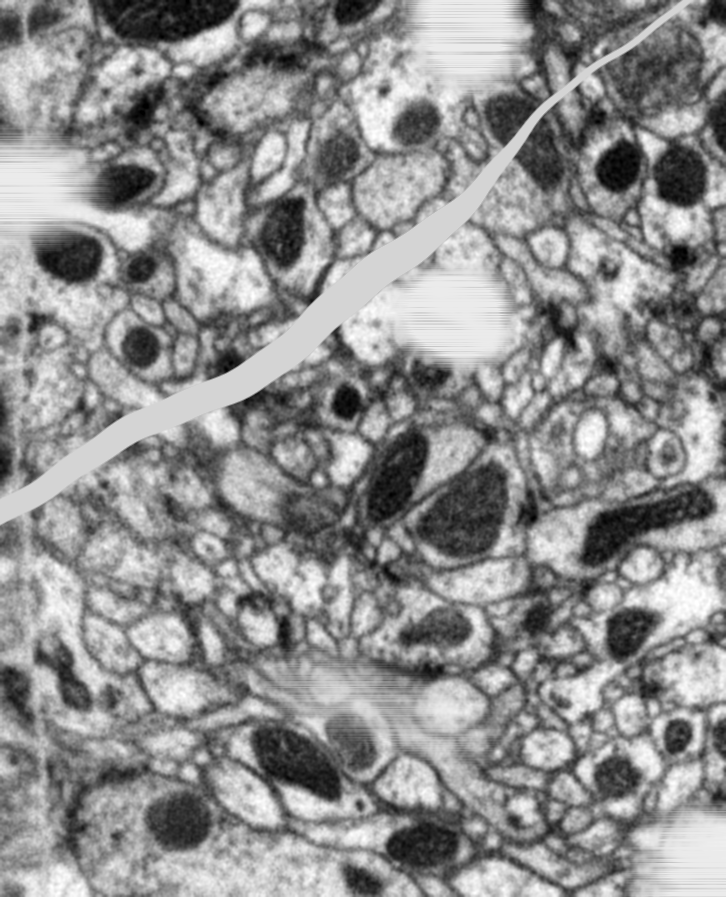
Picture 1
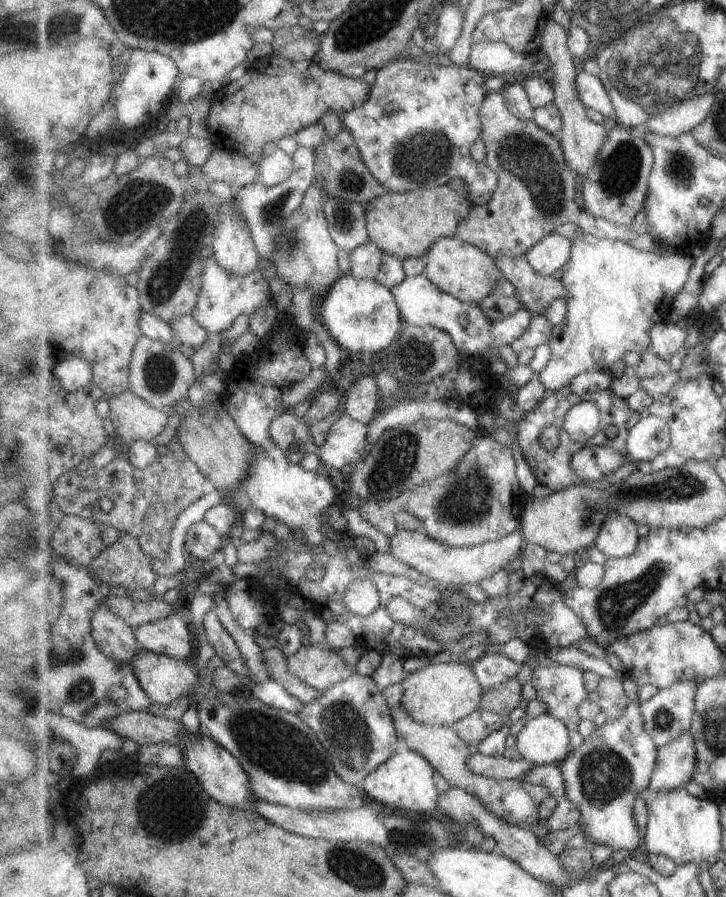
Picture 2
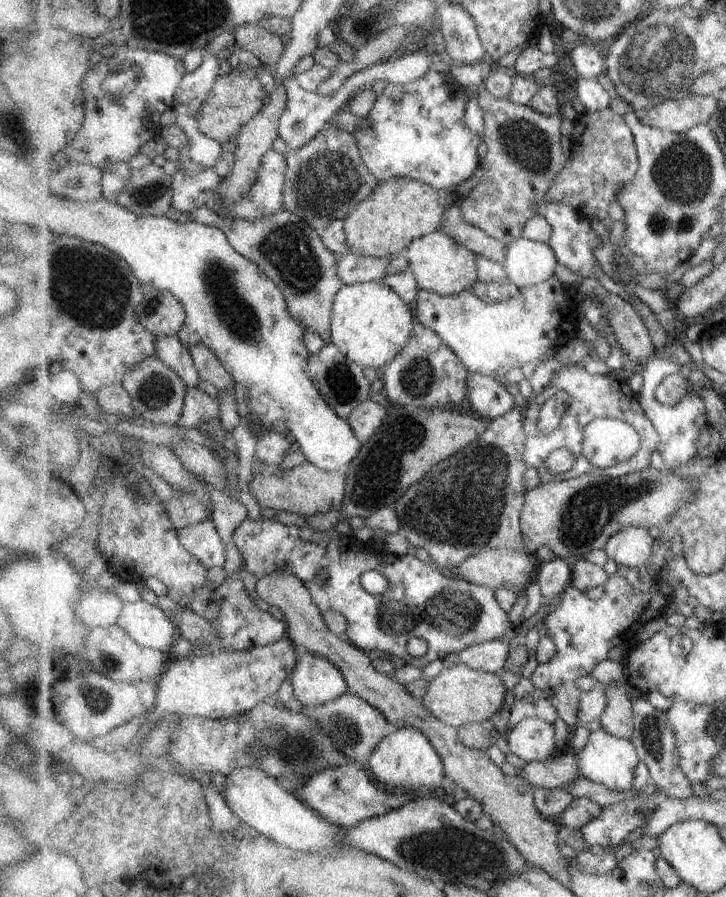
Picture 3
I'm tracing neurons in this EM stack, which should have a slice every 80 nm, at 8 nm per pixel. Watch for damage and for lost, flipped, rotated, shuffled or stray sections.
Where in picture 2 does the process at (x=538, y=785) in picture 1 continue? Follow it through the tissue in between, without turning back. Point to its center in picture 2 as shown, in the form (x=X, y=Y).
(x=501, y=767)

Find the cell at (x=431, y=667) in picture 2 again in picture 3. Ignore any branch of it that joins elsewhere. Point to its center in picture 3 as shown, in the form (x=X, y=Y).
(x=459, y=695)

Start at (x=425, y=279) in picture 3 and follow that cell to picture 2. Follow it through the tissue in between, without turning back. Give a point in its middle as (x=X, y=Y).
(x=470, y=273)

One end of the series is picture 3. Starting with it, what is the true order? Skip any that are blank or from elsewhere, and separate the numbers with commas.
3, 1, 2

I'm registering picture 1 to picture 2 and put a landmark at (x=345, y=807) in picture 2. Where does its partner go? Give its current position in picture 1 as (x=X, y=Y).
(x=352, y=814)

